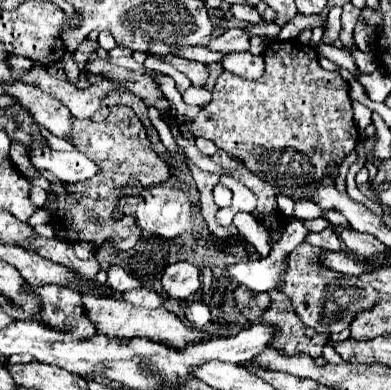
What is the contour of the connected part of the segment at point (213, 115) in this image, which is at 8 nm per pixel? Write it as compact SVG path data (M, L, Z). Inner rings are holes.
M297 39L271 41L263 59L265 75L259 81L243 81L223 71L211 103L187 127L195 137L211 139L279 191L319 185L329 177L329 165L339 165L359 143L349 85L337 71L325 71L319 65L313 45Z

